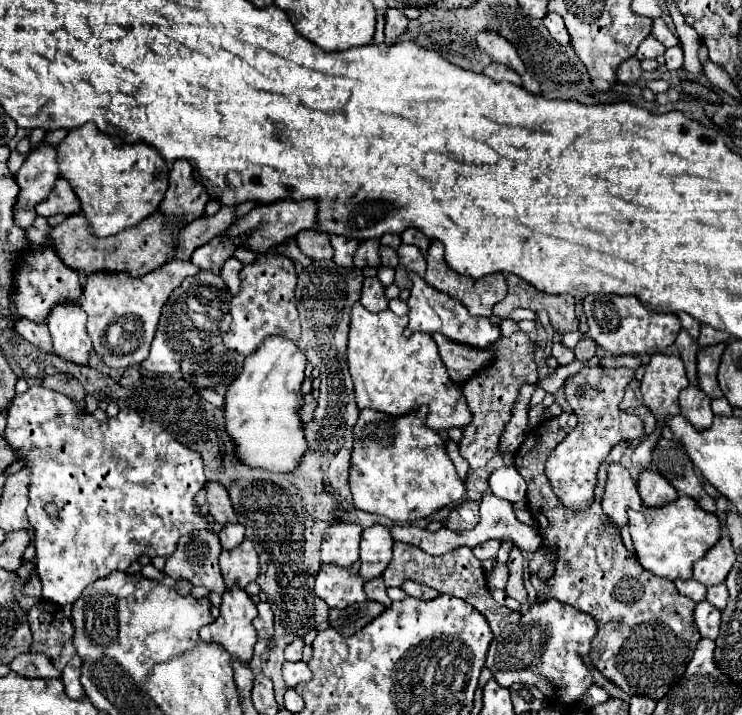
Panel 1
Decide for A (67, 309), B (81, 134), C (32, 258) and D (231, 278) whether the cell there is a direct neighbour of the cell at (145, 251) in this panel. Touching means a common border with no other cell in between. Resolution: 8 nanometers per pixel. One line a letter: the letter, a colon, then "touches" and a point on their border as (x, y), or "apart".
A: apart
B: touches (114, 233)
C: touches (59, 258)
D: apart

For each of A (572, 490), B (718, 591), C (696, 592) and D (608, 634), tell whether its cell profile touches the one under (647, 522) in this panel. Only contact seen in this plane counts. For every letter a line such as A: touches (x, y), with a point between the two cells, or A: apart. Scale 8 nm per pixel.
A: apart
B: apart
C: touches (683, 579)
D: touches (650, 571)

